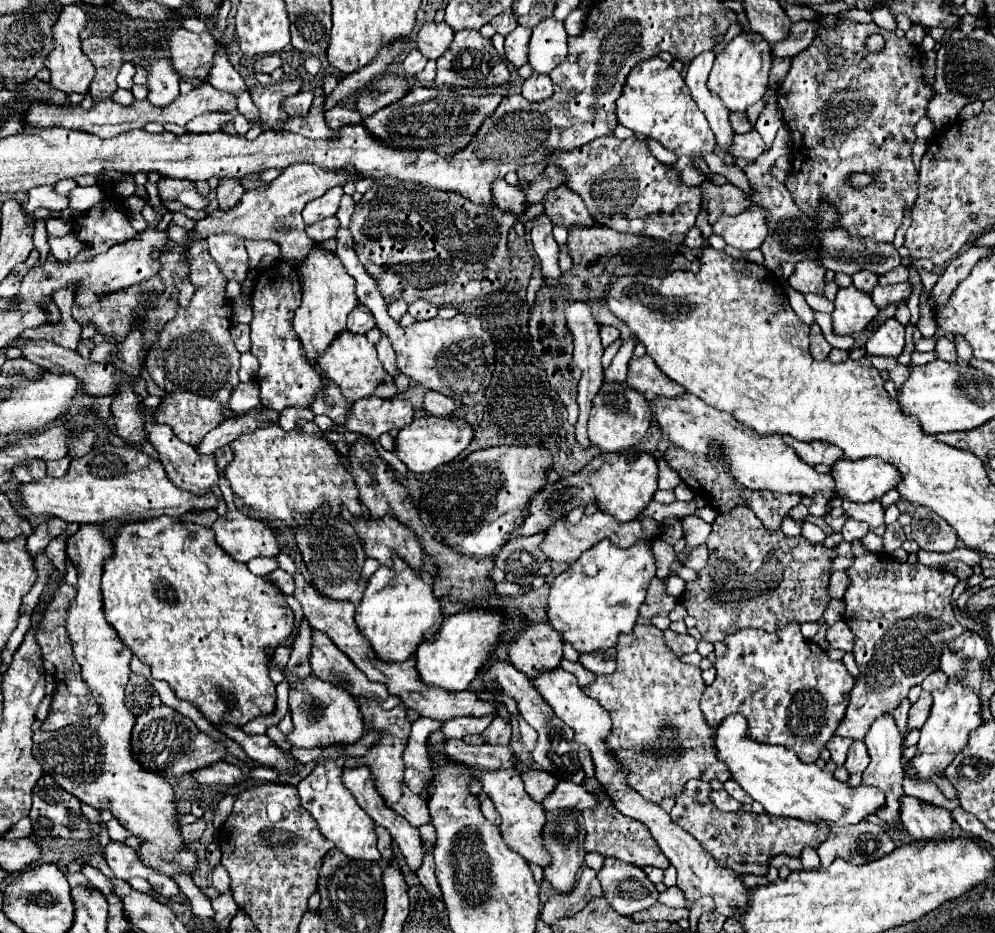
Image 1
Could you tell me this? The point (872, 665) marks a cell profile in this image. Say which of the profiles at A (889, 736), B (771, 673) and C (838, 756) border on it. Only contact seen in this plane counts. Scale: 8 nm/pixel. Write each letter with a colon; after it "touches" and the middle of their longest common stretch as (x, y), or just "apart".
A: touches (873, 721)
B: touches (846, 707)
C: touches (844, 737)

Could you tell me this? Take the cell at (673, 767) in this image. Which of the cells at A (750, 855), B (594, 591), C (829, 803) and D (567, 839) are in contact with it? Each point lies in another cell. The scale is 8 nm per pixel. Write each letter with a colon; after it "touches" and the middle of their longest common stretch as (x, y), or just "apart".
A: touches (688, 782)
B: touches (625, 634)
C: touches (721, 759)
D: apart

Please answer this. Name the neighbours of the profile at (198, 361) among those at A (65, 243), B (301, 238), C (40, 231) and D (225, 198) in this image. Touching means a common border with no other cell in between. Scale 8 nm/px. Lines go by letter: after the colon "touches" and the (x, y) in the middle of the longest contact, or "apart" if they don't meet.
A: apart
B: touches (197, 241)
C: apart
D: apart

